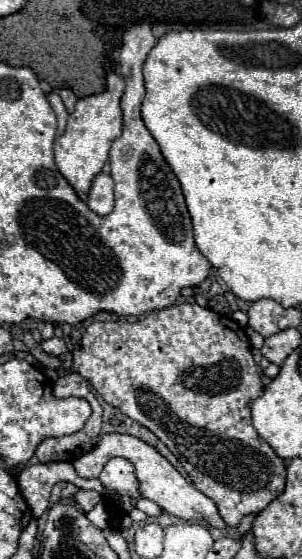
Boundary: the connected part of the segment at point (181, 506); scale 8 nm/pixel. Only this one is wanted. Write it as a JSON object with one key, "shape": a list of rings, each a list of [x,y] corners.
{"shape":[[[102,434],[100,442],[96,448],[92,448],[90,452],[86,452],[84,456],[80,456],[78,460],[74,460],[74,468],[78,472],[80,478],[98,478],[102,468],[106,466],[106,462],[114,456],[126,458],[128,462],[132,462],[134,466],[134,474],[138,478],[138,492],[142,498],[148,498],[152,502],[156,502],[162,512],[184,518],[184,520],[208,520],[212,522],[212,526],[216,528],[224,528],[224,520],[218,514],[218,508],[214,506],[214,502],[210,498],[206,498],[200,490],[196,490],[196,486],[186,480],[154,446],[142,442],[136,436],[130,434]]]}

